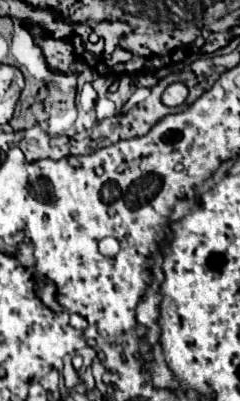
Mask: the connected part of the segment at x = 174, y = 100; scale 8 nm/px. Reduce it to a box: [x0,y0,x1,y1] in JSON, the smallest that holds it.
[163,82,187,106]

